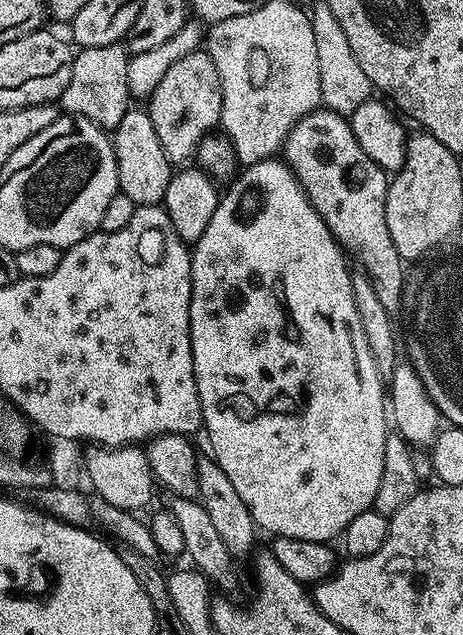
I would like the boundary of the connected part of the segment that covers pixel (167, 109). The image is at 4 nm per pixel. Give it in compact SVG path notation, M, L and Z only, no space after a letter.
M198 48L188 55L182 55L178 63L162 75L158 87L154 87L152 96L147 98L146 112L150 123L154 123L154 135L158 135L158 143L162 143L162 151L166 159L173 163L188 163L196 153L196 148L204 141L204 133L220 125L222 115L222 83L218 79L218 67L214 67L214 59L203 49Z

